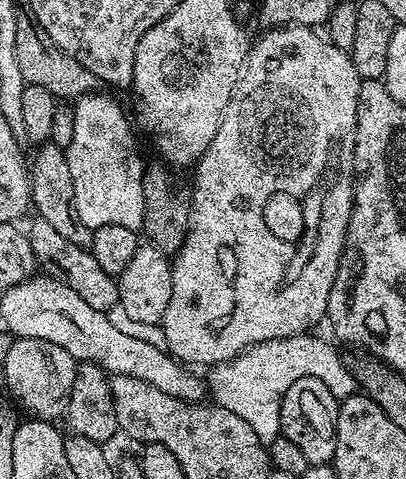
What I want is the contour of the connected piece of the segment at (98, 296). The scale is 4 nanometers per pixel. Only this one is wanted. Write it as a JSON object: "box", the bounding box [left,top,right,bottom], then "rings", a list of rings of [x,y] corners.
{"box":[29,218,119,312],"rings":[[[36,218],[35,224],[29,227],[29,238],[31,248],[35,254],[35,262],[50,278],[62,279],[81,297],[88,305],[93,305],[93,309],[101,312],[109,312],[119,306],[119,285],[116,276],[105,273],[101,265],[97,265],[97,257],[88,248],[81,245],[73,245],[73,241],[68,241],[61,237],[61,233],[56,233],[50,227],[49,221]]]}

